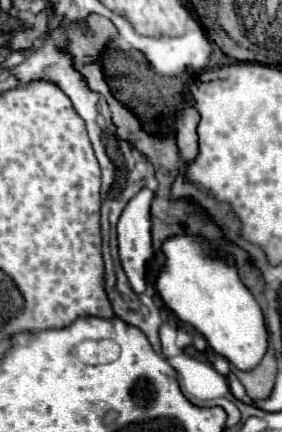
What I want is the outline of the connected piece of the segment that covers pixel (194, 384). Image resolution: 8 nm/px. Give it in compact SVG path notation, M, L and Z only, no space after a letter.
M189 355L169 357L171 367L181 375L185 389L197 399L217 399L229 393L227 379L213 369L211 363L197 361Z

